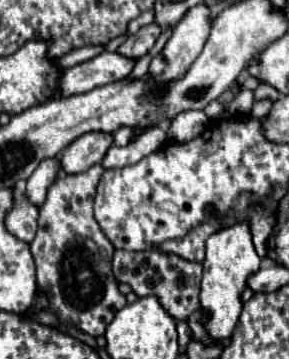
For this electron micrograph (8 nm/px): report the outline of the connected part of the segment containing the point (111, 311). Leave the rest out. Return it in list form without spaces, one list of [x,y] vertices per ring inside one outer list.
[[[102,164],[80,174],[60,172],[58,180],[48,190],[44,206],[40,206],[38,232],[30,244],[36,260],[38,286],[46,290],[50,298],[48,312],[54,312],[62,322],[74,324],[78,330],[94,338],[102,336],[106,326],[114,320],[114,314],[126,306],[126,298],[118,292],[112,274],[114,246],[102,234],[92,210],[102,174]]]

